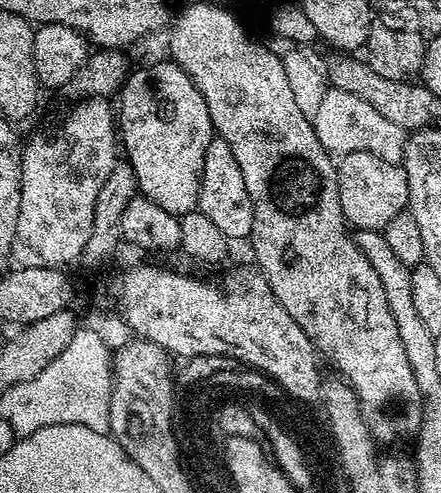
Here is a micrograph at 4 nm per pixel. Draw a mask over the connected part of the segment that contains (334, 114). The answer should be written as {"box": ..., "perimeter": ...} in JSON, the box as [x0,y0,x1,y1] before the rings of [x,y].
{"box":[312,88,408,165],"perimeter":[[[330,88],[320,102],[320,108],[312,118],[314,132],[327,152],[343,157],[349,152],[371,152],[384,162],[401,165],[404,146],[408,135],[407,129],[396,122],[388,122],[384,114],[372,110],[368,102],[360,102],[356,94],[346,94],[344,90]]]}

